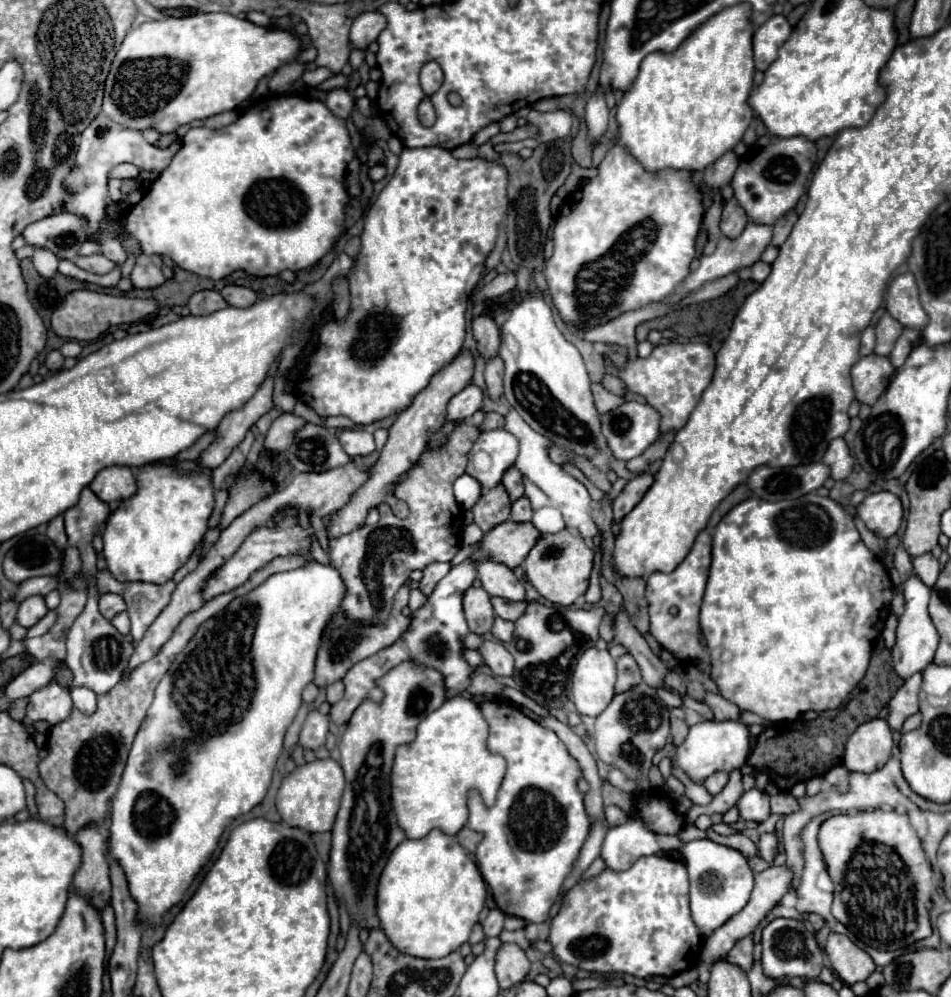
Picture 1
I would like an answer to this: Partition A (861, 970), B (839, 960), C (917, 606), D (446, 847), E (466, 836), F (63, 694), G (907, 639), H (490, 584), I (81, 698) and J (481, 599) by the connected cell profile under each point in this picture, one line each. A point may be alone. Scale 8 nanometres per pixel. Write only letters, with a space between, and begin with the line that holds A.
A B
C G
D
E
F
H
I
J

